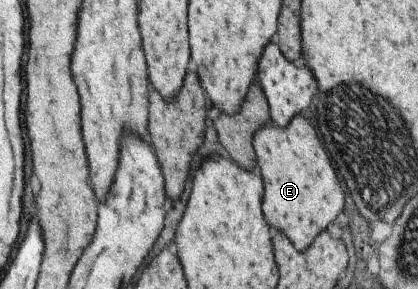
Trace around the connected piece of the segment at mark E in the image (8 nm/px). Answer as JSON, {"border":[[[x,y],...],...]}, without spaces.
{"border":[[[301,115],[291,118],[286,128],[273,123],[259,128],[253,136],[252,148],[257,169],[263,177],[263,215],[269,227],[283,233],[297,251],[305,251],[313,237],[323,231],[343,209],[343,191],[337,173],[325,155],[315,131]]]}

